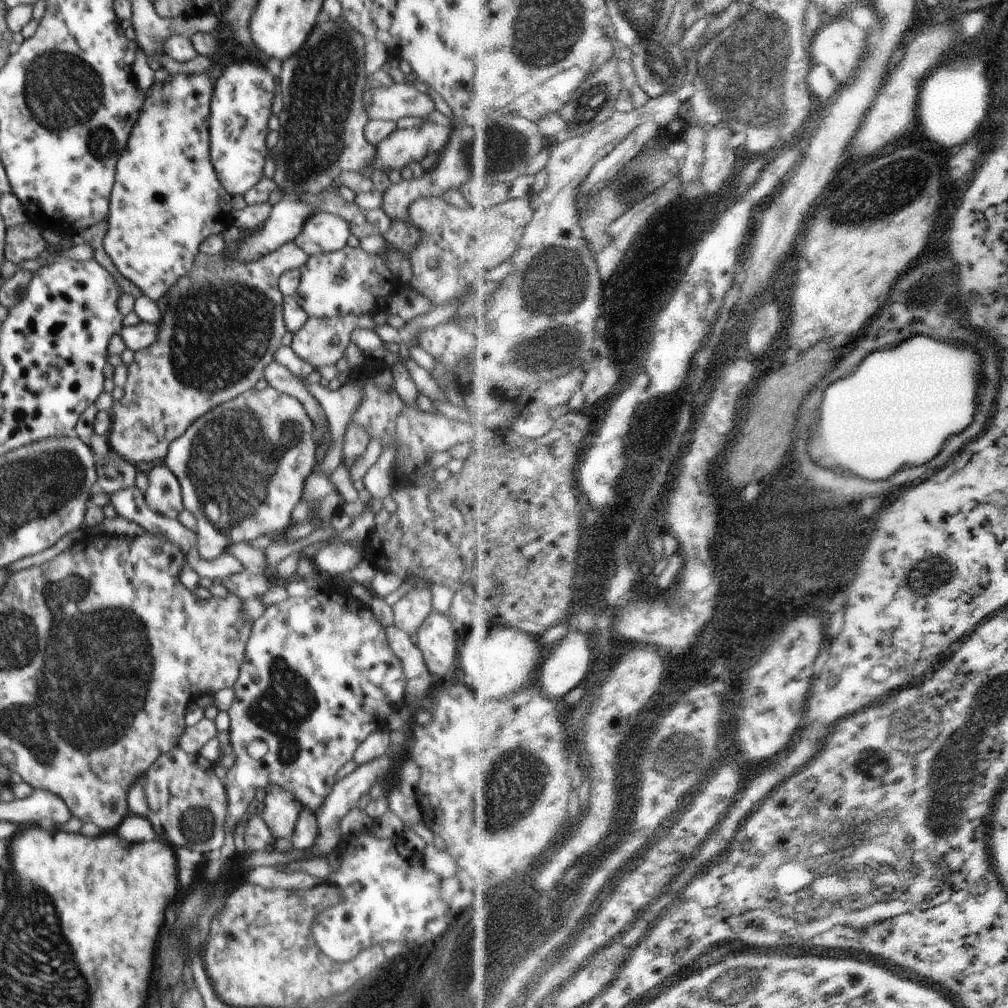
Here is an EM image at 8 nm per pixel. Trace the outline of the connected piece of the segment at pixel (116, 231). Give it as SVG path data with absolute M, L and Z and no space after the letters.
M208 72L192 75L179 73L172 75L170 80L164 83L155 82L144 92L145 100L138 119L132 128L126 149L122 152L115 167L115 182L109 198L108 231L103 239L103 248L114 262L117 270L120 270L124 277L130 280L143 295L149 297L153 302L160 301L166 295L168 288L190 271L195 257L199 254L199 246L204 240L214 234L224 233L225 230L233 226L232 196L220 185L211 161L209 128L211 99L214 95L216 82L215 76Z

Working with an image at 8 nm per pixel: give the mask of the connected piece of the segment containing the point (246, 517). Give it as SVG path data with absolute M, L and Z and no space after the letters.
M270 386L264 388L264 390L251 389L250 391L244 392L238 397L224 402L221 406L210 410L210 414L212 414L210 418L206 418L206 416L208 416L208 414L206 414L194 420L182 436L176 438L169 445L167 456L162 461L163 465L176 476L176 479L180 484L184 512L185 514L193 516L195 519L195 534L197 535L198 552L204 559L214 559L215 557L221 556L225 553L225 549L229 545L234 545L235 543L248 544L248 542L260 536L277 536L279 533L286 531L292 525L292 510L294 510L298 502L301 502L304 480L310 475L310 472L319 457L318 443L313 436L315 426L308 414L304 411L302 404L300 404L296 398L285 393L280 393Z

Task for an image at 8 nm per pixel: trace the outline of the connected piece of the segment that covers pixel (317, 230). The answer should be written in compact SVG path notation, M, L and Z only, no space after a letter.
M314 211L304 222L294 242L306 255L318 257L342 249L350 234L346 220L323 211Z

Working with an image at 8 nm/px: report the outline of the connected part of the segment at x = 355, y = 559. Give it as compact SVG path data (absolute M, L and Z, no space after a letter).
M332 542L322 550L318 550L311 562L316 566L316 571L326 572L334 577L339 574L348 574L362 558L358 548Z

